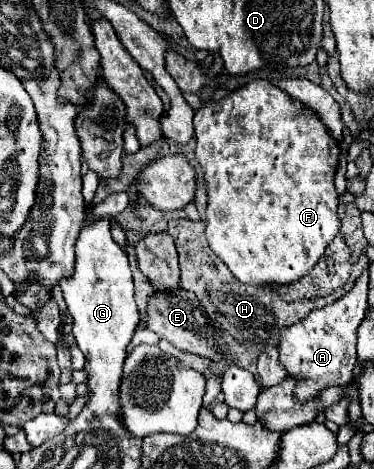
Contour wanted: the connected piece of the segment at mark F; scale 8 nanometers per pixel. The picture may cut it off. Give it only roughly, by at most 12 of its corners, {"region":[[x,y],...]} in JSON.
{"region":[[267,80],[195,112],[211,250],[303,278],[341,228],[339,142]]}

